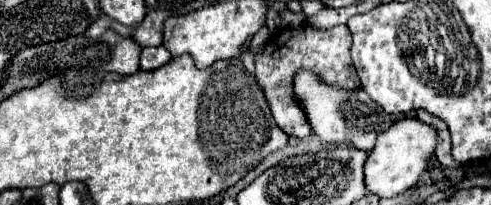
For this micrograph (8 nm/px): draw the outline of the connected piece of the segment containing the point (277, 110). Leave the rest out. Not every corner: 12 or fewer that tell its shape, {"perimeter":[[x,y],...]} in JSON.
{"perimeter":[[344,24],[300,26],[270,38],[256,76],[276,124],[310,126],[292,94],[298,68],[358,88]]}

